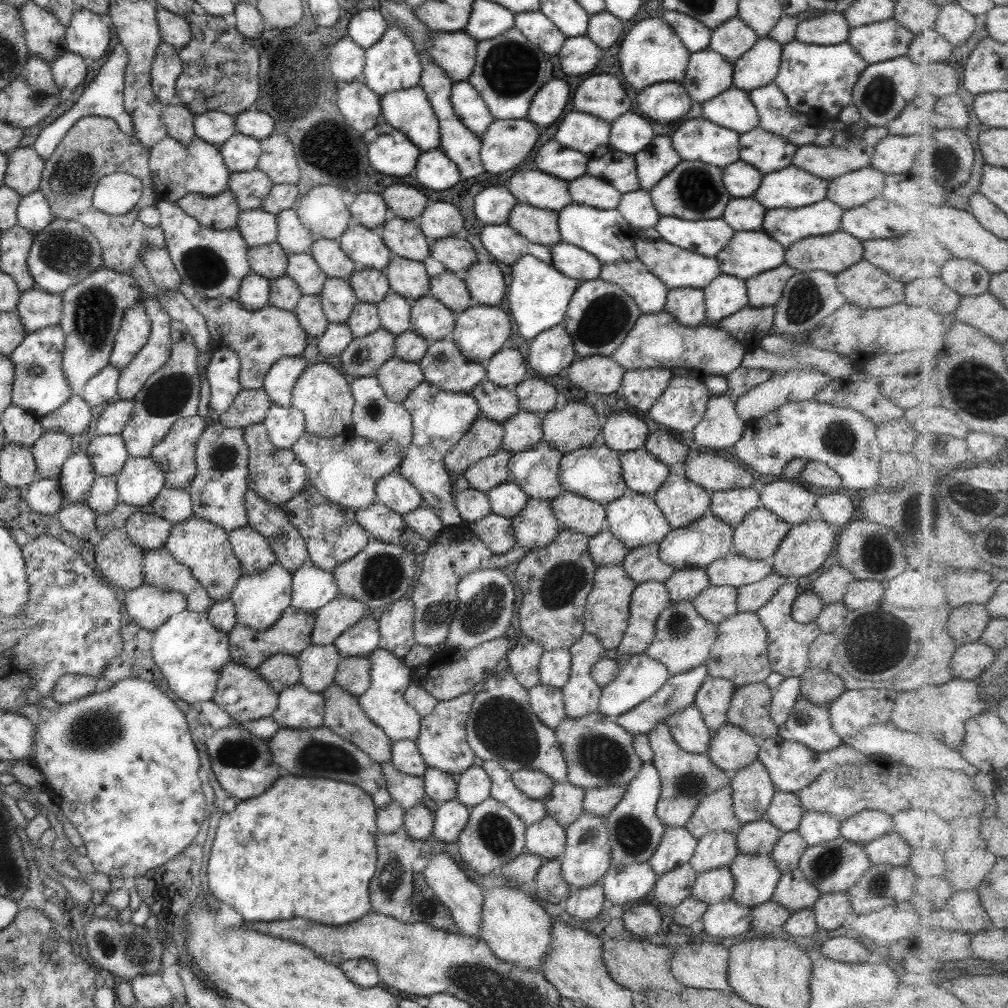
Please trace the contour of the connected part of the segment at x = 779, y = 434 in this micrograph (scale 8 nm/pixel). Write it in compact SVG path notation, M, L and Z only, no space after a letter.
M811 401L783 404L761 418L744 421L741 439L731 450L738 462L767 476L782 473L783 467L799 457L826 464L840 478L841 488L874 488L879 478L879 459L883 452L874 436L875 426L866 417L848 407L835 407Z

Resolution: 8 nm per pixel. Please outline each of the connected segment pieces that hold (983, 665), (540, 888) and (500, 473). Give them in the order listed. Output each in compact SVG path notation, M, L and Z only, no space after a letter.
M980 640L963 644L958 647L953 657L954 676L957 679L976 679L997 659L997 651L991 645L983 644Z
M555 859L545 862L545 865L538 868L533 882L537 883L536 895L541 903L548 903L553 907L562 906L572 891L563 881L560 863Z
M500 450L468 465L460 476L470 484L471 488L486 493L495 485L508 480L508 460L510 456L509 451Z

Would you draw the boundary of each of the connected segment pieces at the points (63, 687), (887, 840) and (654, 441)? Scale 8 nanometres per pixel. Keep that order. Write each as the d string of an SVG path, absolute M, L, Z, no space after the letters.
M65 674L53 683L47 695L59 705L67 704L93 692L96 679L92 676Z
M887 834L863 844L863 850L870 865L905 867L908 865L911 848L903 840L899 840L895 834Z
M662 428L648 433L643 449L672 469L680 468L689 456L688 447L665 434Z

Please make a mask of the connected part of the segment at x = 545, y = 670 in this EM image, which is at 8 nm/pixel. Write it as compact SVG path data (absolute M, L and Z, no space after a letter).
M567 649L544 651L538 664L540 684L561 688L570 673L570 653Z

